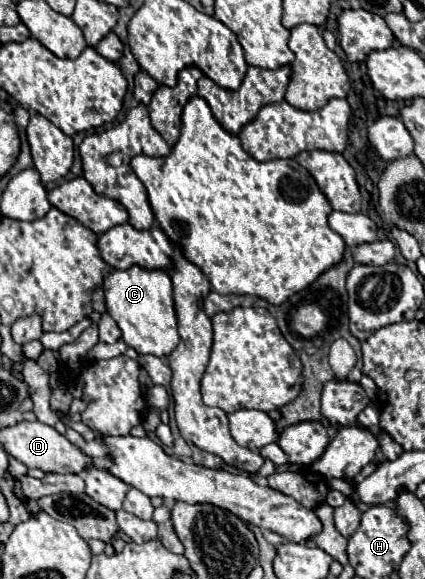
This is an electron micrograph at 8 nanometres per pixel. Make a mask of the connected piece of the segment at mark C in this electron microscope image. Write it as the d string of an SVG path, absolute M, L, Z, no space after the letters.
M131 267L125 271L111 271L103 283L107 313L123 331L125 345L133 347L139 355L155 355L167 359L179 345L177 315L173 303L173 283L165 271L147 271Z

